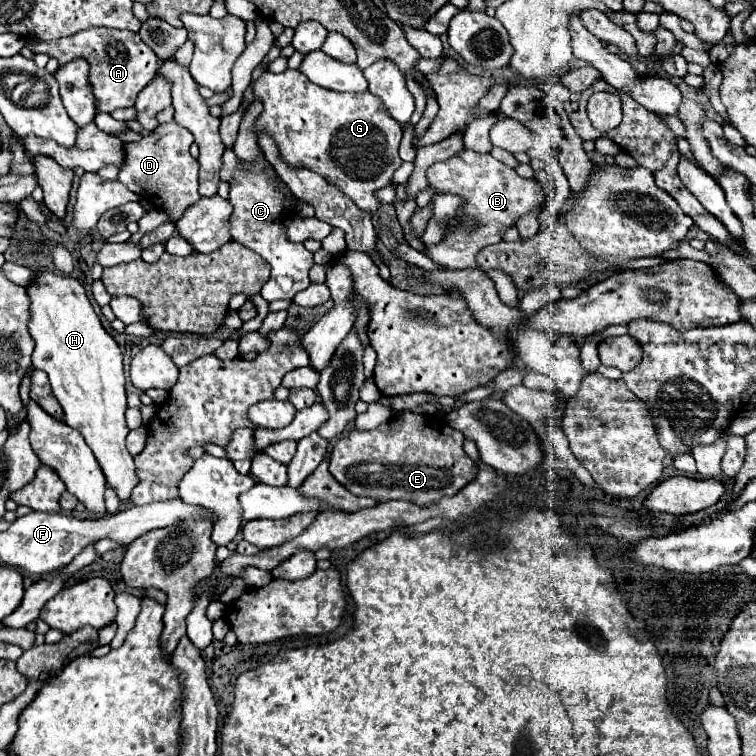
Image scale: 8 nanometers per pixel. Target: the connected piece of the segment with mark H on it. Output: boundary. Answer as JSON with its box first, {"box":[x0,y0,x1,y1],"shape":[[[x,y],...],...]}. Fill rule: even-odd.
{"box":[26,269,138,501],"shape":[[[48,269],[32,271],[34,279],[26,287],[30,297],[28,331],[36,341],[32,365],[34,369],[46,371],[52,393],[64,409],[64,423],[80,431],[98,459],[108,485],[116,489],[120,501],[128,501],[138,477],[134,473],[134,459],[124,445],[128,427],[124,421],[126,393],[122,351],[102,327],[80,281]]]}

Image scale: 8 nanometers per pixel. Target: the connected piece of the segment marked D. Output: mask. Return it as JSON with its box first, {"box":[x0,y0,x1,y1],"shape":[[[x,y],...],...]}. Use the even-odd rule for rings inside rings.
{"box":[118,121,200,221],"shape":[[[176,121],[156,127],[152,135],[146,135],[136,143],[126,143],[126,165],[120,169],[118,181],[136,195],[148,197],[154,207],[170,213],[174,221],[178,221],[182,213],[200,199],[198,161],[190,155],[192,143],[192,133],[180,127]]]}

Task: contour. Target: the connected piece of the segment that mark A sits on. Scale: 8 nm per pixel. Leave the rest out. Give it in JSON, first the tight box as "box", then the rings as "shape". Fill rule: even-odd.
{"box":[26,27,160,113],"shape":[[[106,27],[80,31],[72,37],[64,37],[58,41],[26,41],[26,47],[30,47],[30,51],[34,53],[46,53],[50,57],[56,57],[60,65],[78,57],[86,59],[90,63],[90,85],[96,95],[96,105],[98,111],[104,113],[112,113],[120,107],[132,107],[138,93],[154,79],[160,65],[156,53],[148,45],[144,45],[138,33]]]}

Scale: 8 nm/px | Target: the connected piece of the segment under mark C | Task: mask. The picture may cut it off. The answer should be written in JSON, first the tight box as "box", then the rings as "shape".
{"box":[230,163,314,303],"shape":[[[244,163],[242,171],[236,171],[230,181],[230,205],[234,213],[230,215],[230,235],[234,241],[244,247],[256,251],[270,267],[270,281],[264,283],[260,295],[270,303],[276,299],[292,301],[292,297],[310,285],[308,271],[314,265],[312,253],[304,249],[302,243],[290,243],[286,239],[286,229],[282,225],[286,213],[284,211],[284,193],[290,193],[286,187],[280,191],[272,185],[272,181],[264,173],[264,163]]]}

